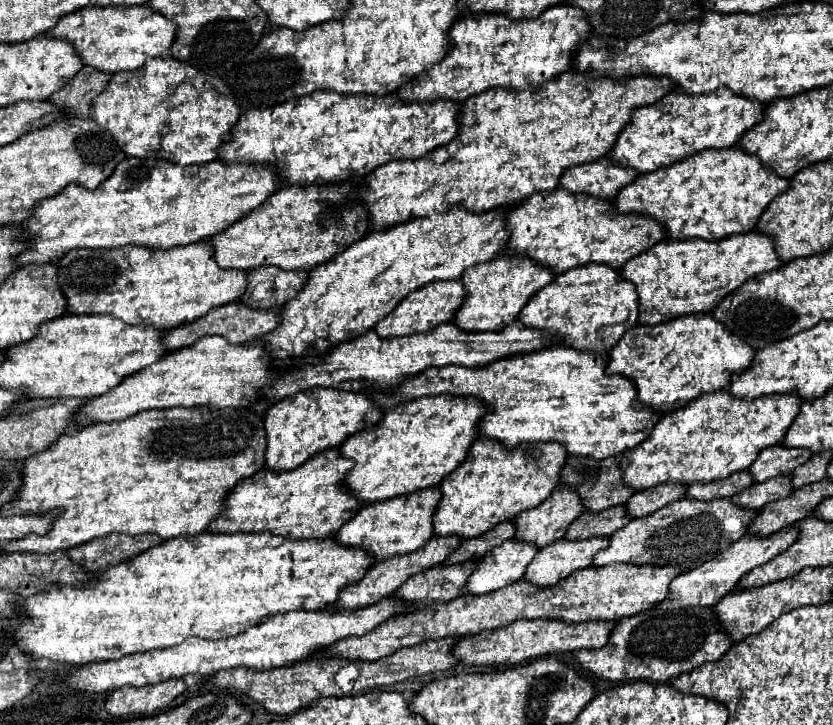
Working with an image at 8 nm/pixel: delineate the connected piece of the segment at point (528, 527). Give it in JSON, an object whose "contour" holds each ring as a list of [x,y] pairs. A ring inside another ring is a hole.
{"contour":[[[556,488],[542,504],[516,516],[514,538],[544,548],[556,540],[562,540],[566,536],[566,528],[584,510],[586,508],[582,508],[574,488]]]}

